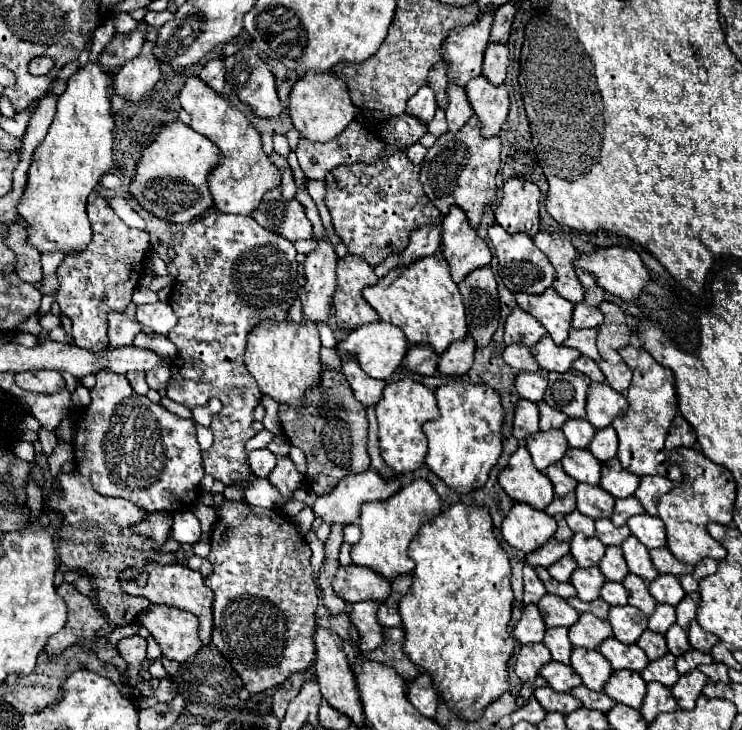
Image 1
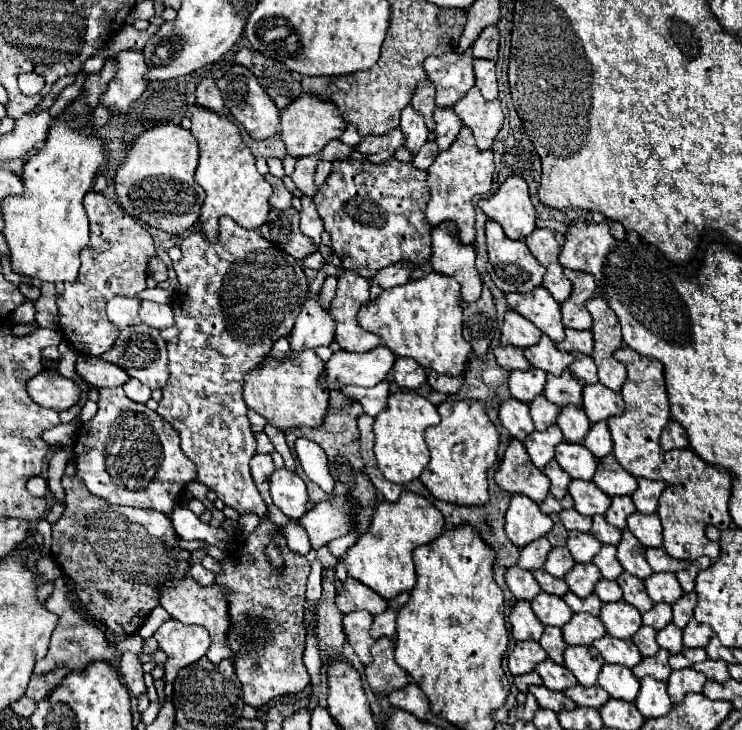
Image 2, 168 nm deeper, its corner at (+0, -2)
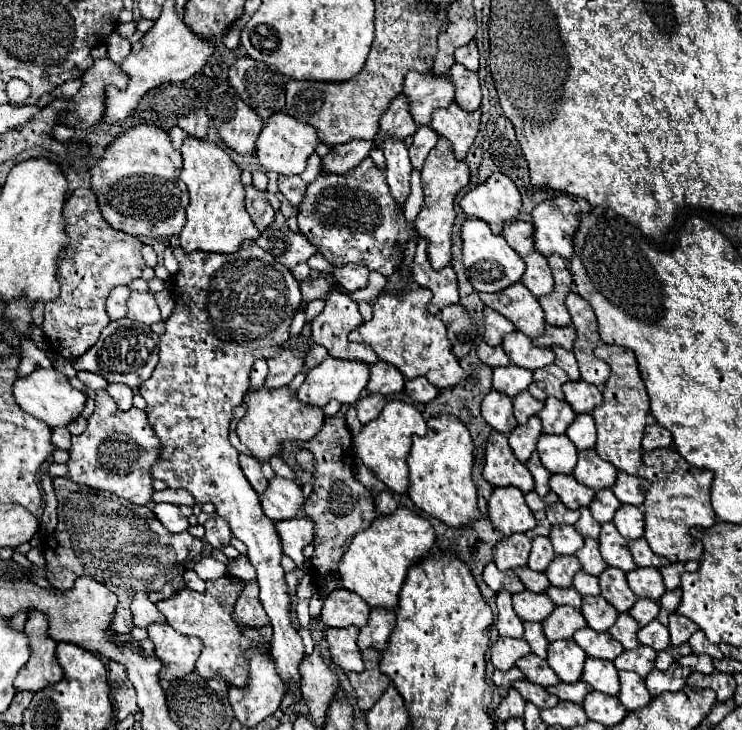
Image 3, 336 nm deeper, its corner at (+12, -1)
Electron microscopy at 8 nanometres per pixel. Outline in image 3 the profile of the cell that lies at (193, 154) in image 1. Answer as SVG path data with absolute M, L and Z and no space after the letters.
M136 125L120 133L108 147L104 157L90 169L92 191L98 197L104 219L130 235L146 235L166 239L178 235L186 223L188 189L180 181L182 155L172 147L166 131L156 125Z

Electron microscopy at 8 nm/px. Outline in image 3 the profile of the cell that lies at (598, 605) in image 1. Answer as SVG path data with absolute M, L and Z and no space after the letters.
M548 587L546 595L554 601L554 605L572 605L572 607L580 607L582 605L582 595L576 593L574 587L570 587L570 589Z

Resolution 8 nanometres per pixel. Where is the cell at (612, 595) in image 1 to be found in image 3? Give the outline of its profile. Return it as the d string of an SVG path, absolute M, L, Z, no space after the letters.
M580 571L580 573L574 577L574 589L576 589L580 595L600 595L598 577Z

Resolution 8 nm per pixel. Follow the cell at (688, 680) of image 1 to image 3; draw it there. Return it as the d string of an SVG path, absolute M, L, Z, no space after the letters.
M678 663L672 665L668 671L652 669L652 673L648 673L648 677L646 677L646 687L652 697L662 695L664 691L680 691L686 685L686 679L690 673L692 673L692 669L682 667Z

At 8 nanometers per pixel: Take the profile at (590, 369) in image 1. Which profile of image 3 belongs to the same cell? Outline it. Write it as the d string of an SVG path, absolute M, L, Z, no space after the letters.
M556 345L556 349L552 349L552 351L556 353L556 361L554 361L554 363L556 363L560 369L564 369L572 381L580 381L580 369L578 369L578 363L576 363L574 353L562 349L560 345Z

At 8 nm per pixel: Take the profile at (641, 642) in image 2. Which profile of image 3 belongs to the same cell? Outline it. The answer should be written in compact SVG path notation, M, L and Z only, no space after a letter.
M620 613L618 621L612 627L612 637L618 639L624 645L624 649L636 649L640 645L638 637L636 637L638 629L640 629L640 625L628 613Z

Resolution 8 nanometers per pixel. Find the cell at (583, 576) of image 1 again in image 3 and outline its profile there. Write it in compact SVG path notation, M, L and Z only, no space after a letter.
M556 555L556 559L546 569L546 577L550 579L550 583L554 587L568 589L568 587L572 587L572 579L580 569L582 567L580 567L580 561L576 559L576 555Z

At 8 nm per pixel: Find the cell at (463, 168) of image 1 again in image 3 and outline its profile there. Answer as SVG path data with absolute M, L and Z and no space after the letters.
M440 137L436 147L424 161L420 171L422 175L422 189L424 189L424 207L416 217L416 231L420 237L428 239L428 259L434 269L442 269L452 259L452 225L456 221L454 211L454 197L460 189L470 183L470 167L466 161L458 161L454 157L454 149L446 137Z

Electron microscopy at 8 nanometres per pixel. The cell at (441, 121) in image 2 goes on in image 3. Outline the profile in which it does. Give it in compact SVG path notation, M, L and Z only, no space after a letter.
M420 125L414 133L414 143L410 145L410 161L414 169L422 169L424 159L428 157L430 149L436 145L438 141L438 133L430 127L430 125Z

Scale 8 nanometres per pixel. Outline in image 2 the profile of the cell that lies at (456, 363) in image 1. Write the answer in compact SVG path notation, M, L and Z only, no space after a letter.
M432 370L428 372L428 384L432 390L442 394L456 394L462 386L462 376L438 376Z

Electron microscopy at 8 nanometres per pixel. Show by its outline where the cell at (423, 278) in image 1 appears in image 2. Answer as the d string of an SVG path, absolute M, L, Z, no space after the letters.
M430 272L422 280L384 290L378 302L372 302L358 312L358 322L364 330L380 336L384 346L388 346L394 356L412 358L420 366L438 374L460 376L466 372L472 348L462 336L462 310L458 304L458 282Z

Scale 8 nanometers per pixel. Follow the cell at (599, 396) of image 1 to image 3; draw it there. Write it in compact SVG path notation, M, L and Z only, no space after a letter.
M568 381L564 385L564 395L574 413L592 413L596 407L604 403L602 391L596 385L590 385L586 381Z

